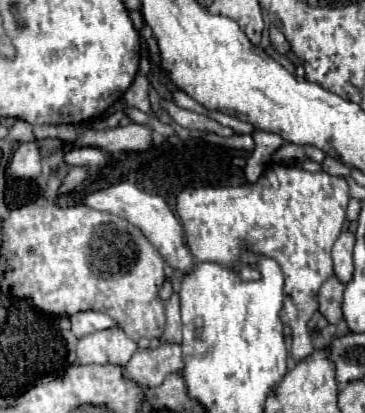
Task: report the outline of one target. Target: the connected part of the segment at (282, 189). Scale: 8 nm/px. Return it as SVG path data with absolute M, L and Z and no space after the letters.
M272 164L256 184L244 184L238 188L186 188L176 198L176 212L182 220L186 244L192 256L198 262L218 262L218 264L236 264L240 248L234 248L238 242L246 242L256 254L274 258L284 272L284 308L282 322L292 326L292 358L300 362L306 358L314 346L310 342L310 332L306 328L314 310L318 310L316 292L332 272L330 250L336 238L342 232L348 206L348 184L342 176L330 176L326 172L308 172L298 166Z

